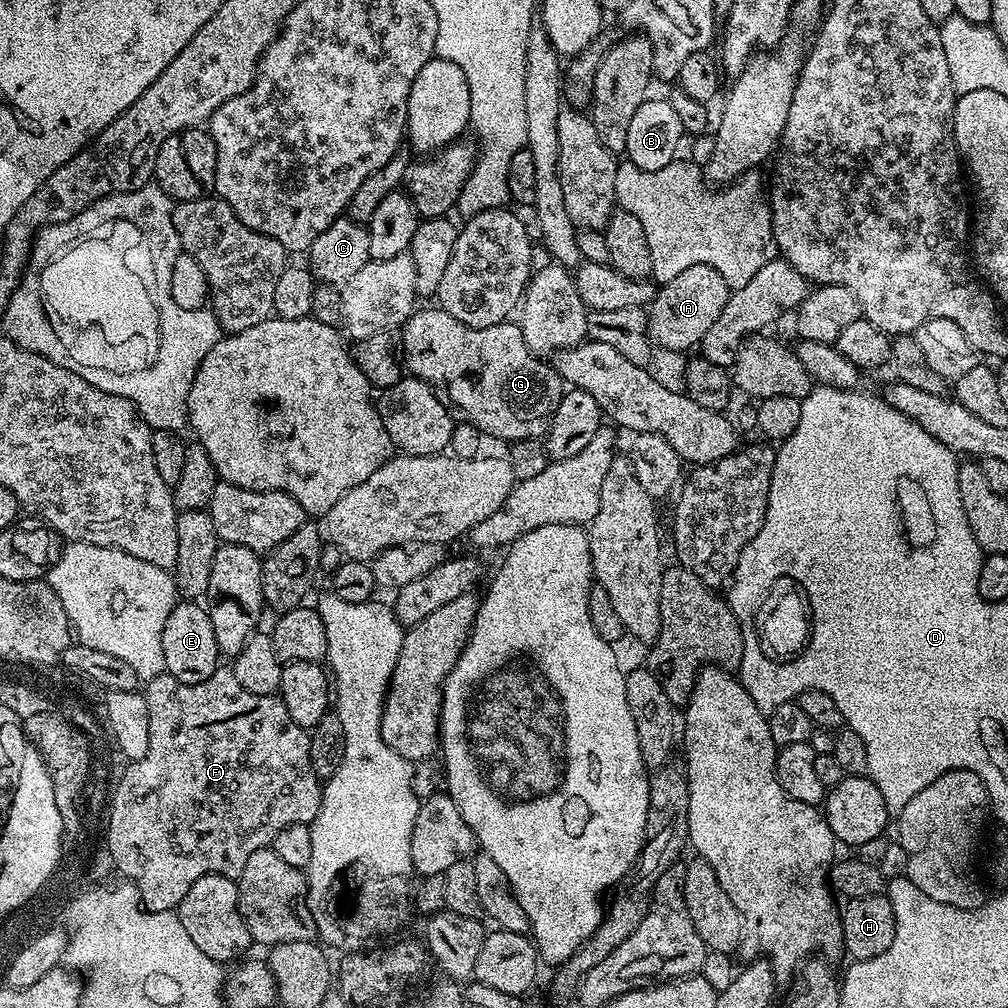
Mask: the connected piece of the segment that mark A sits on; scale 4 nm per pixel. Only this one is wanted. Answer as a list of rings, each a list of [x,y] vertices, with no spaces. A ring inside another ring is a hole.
[[[695,264],[682,270],[678,278],[670,278],[670,282],[659,285],[652,303],[647,305],[648,337],[657,349],[665,348],[668,352],[695,349],[706,330],[718,322],[718,314],[722,314],[722,306],[726,306],[729,295],[728,283],[718,270],[705,264]]]

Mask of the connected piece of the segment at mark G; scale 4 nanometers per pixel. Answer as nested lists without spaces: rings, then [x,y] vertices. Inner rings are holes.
[[[439,306],[422,308],[413,311],[404,321],[404,333],[399,333],[398,336],[403,367],[411,375],[425,380],[437,393],[443,394],[447,403],[457,413],[460,411],[464,415],[461,417],[467,423],[478,426],[478,430],[486,434],[494,434],[494,438],[502,438],[509,442],[543,437],[548,431],[549,422],[552,421],[552,409],[558,406],[560,397],[566,391],[566,385],[561,380],[559,372],[549,365],[548,369],[544,365],[547,363],[541,357],[533,356],[522,338],[519,323],[505,322],[485,328],[471,328],[458,322],[458,318],[450,318],[450,314],[446,314],[446,310]]]

